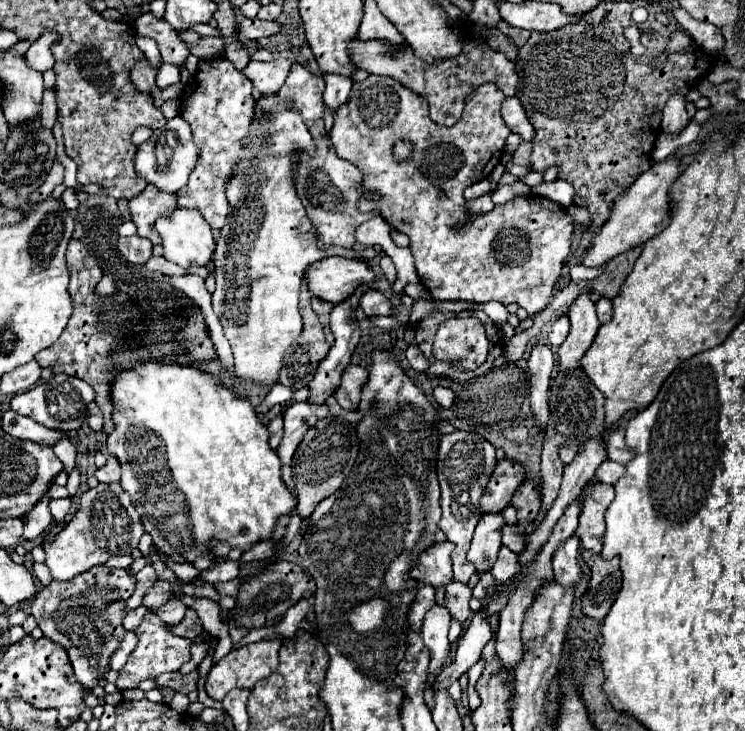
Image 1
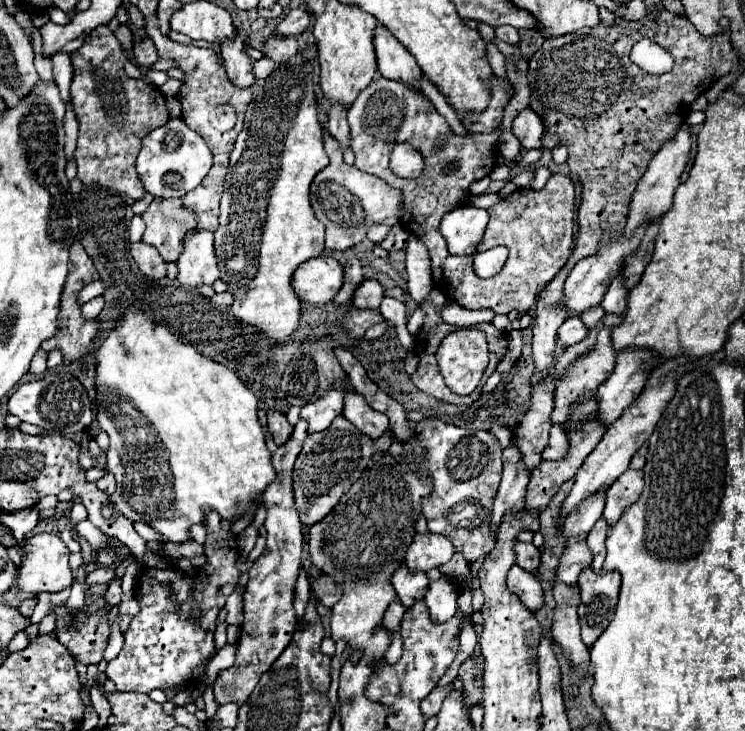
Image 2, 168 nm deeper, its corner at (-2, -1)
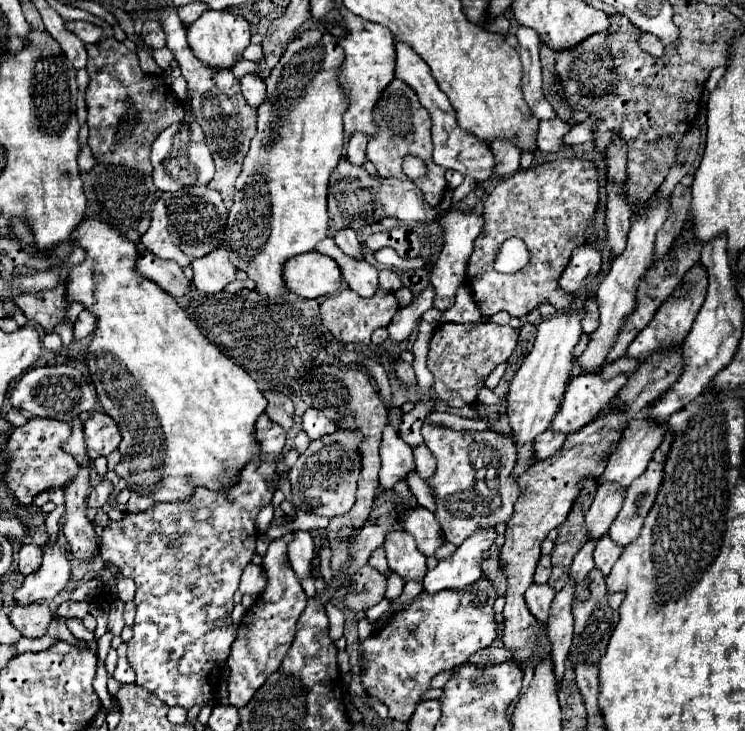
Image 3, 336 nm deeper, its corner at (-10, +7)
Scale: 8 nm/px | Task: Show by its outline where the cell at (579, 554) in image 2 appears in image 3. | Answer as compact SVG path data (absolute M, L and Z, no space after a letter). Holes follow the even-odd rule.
M598 489L596 491L596 497L584 517L584 525L588 529L590 539L598 539L600 535L608 533L610 523L614 521L616 513L620 511L622 499L624 499L624 489L620 493L616 493L616 489Z

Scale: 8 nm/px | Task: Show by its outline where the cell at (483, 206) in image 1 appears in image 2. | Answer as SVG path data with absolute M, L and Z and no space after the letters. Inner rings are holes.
M460 205L448 211L440 221L440 235L448 243L448 251L454 255L474 255L476 247L486 231L488 211L472 205Z

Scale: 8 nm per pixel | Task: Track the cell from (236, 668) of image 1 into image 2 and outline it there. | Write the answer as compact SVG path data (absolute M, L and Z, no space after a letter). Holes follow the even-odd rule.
M298 421L294 427L292 437L288 443L280 445L276 453L272 455L272 467L276 471L276 481L268 485L264 491L264 505L268 507L266 515L266 549L264 553L254 561L252 569L248 571L248 585L244 591L244 621L240 625L240 639L236 643L236 661L232 667L220 671L216 683L214 683L214 697L218 705L236 703L242 705L252 689L258 685L260 675L270 669L270 665L280 657L280 653L288 647L292 641L292 635L296 631L298 615L294 611L294 583L300 569L300 557L302 557L302 523L294 509L294 495L292 495L292 467L294 461L302 449L302 443L306 439L306 421Z

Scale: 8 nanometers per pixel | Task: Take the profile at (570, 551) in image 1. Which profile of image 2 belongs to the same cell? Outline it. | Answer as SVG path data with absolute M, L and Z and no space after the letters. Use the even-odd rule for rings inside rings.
M606 489L604 493L596 493L596 497L588 497L584 505L576 507L576 513L570 513L564 519L564 535L582 535L588 533L594 523L602 517L606 505Z

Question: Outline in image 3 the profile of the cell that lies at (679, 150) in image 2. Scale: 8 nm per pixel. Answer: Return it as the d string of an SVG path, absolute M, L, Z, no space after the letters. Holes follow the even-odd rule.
M656 191L654 201L650 201L644 215L634 217L624 253L612 261L612 269L608 271L606 279L600 283L600 287L596 291L596 301L600 307L600 327L590 335L592 341L590 341L588 349L578 357L578 363L584 371L596 371L596 367L602 365L604 353L608 353L608 345L612 345L616 333L620 331L620 321L624 321L624 317L628 317L628 313L632 313L636 285L638 285L640 277L644 277L644 273L648 271L652 257L654 257L654 235L662 227L662 223L668 219L670 213L672 213L670 197L664 197L660 191Z

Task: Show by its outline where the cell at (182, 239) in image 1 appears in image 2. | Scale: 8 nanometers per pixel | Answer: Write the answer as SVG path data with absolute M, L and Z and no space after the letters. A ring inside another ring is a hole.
M196 231L186 235L184 253L178 259L178 281L188 287L212 285L220 279L216 255L214 255L214 235L210 231Z

